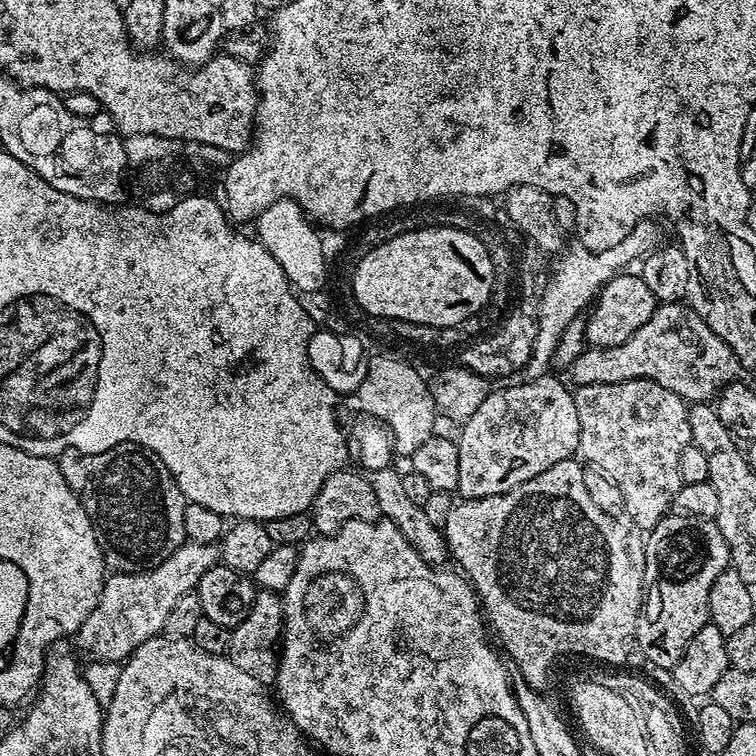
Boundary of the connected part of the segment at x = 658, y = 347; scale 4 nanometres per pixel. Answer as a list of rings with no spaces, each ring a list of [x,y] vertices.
[[[687,303],[660,304],[655,314],[646,322],[646,326],[638,326],[626,342],[609,348],[588,346],[578,355],[570,367],[571,383],[581,384],[617,384],[627,380],[656,380],[658,386],[666,386],[674,394],[678,394],[685,402],[702,404],[711,401],[726,384],[735,384],[741,379],[740,359],[706,326],[706,322]]]

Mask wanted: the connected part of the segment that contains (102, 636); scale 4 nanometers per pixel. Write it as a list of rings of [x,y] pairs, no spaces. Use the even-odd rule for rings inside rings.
[[[186,542],[158,566],[145,572],[112,572],[102,586],[98,606],[90,610],[86,622],[76,632],[74,647],[81,657],[89,656],[100,664],[116,664],[128,659],[142,642],[161,635],[166,617],[182,594],[196,590],[202,574],[216,567],[220,550],[216,544]]]

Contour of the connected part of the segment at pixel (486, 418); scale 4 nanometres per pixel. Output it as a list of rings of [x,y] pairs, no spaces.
[[[545,374],[535,378],[525,379],[525,384],[512,384],[509,388],[500,388],[489,391],[486,402],[482,402],[482,406],[478,406],[478,410],[474,410],[474,414],[470,414],[468,420],[463,421],[464,428],[458,435],[458,486],[456,492],[463,499],[477,500],[478,498],[486,498],[494,494],[506,494],[506,490],[514,490],[514,486],[522,486],[522,482],[530,482],[530,478],[534,478],[538,474],[542,474],[542,470],[550,470],[550,466],[554,466],[563,460],[573,459],[577,455],[580,447],[580,431],[578,430],[578,410],[576,409],[575,395],[570,391],[569,385],[563,384],[560,380],[555,380],[552,374]]]

